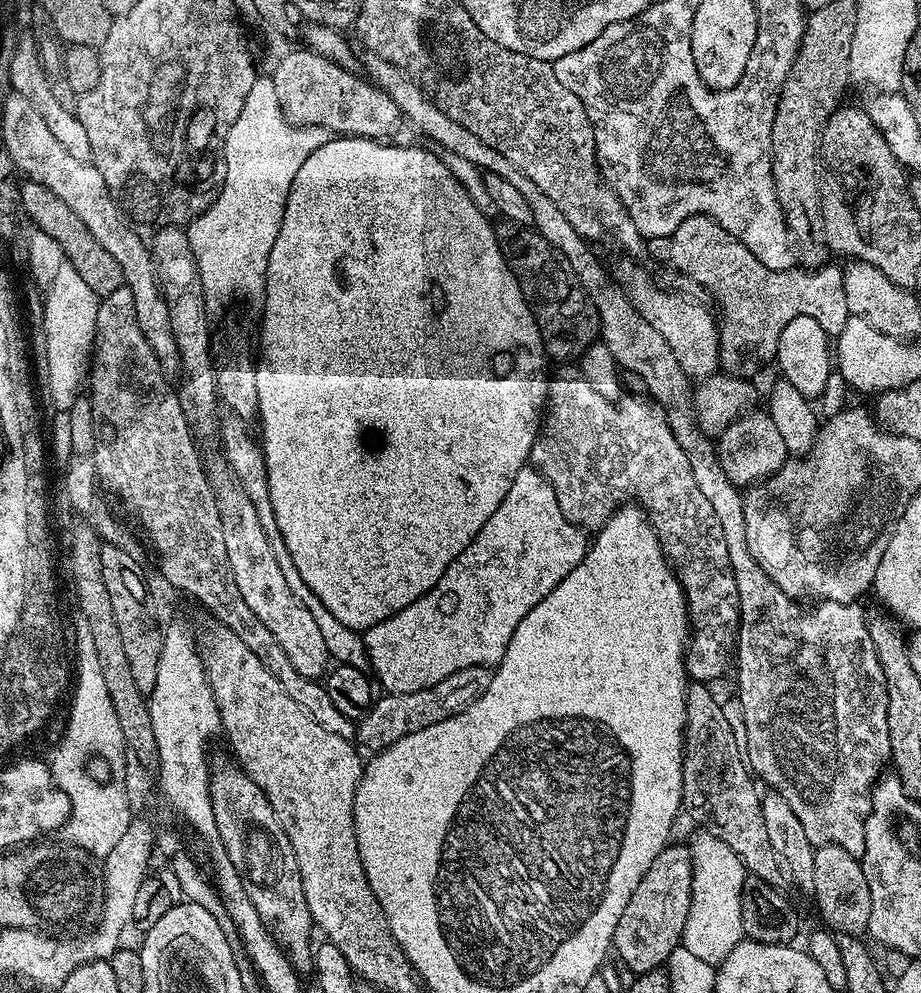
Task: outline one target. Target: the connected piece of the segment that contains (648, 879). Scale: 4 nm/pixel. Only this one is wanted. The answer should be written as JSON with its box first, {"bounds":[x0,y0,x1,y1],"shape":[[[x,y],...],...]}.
{"bounds":[612,842,692,974],"shape":[[[677,842],[669,843],[668,847],[654,858],[650,870],[638,882],[638,890],[626,902],[626,910],[622,910],[622,918],[618,918],[618,926],[612,935],[612,947],[615,955],[620,955],[620,960],[632,971],[632,974],[649,972],[655,968],[664,968],[667,965],[670,954],[675,948],[681,947],[684,939],[684,927],[686,918],[690,914],[690,898],[692,897],[692,851]]]}

